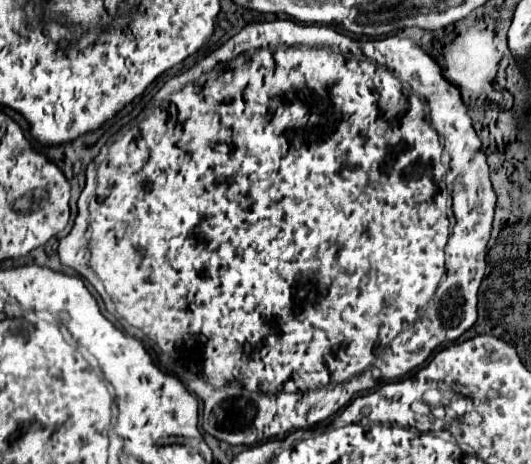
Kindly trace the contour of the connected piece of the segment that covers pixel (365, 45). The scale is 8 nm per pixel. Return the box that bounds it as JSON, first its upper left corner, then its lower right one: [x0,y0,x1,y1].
[57,19,495,447]

